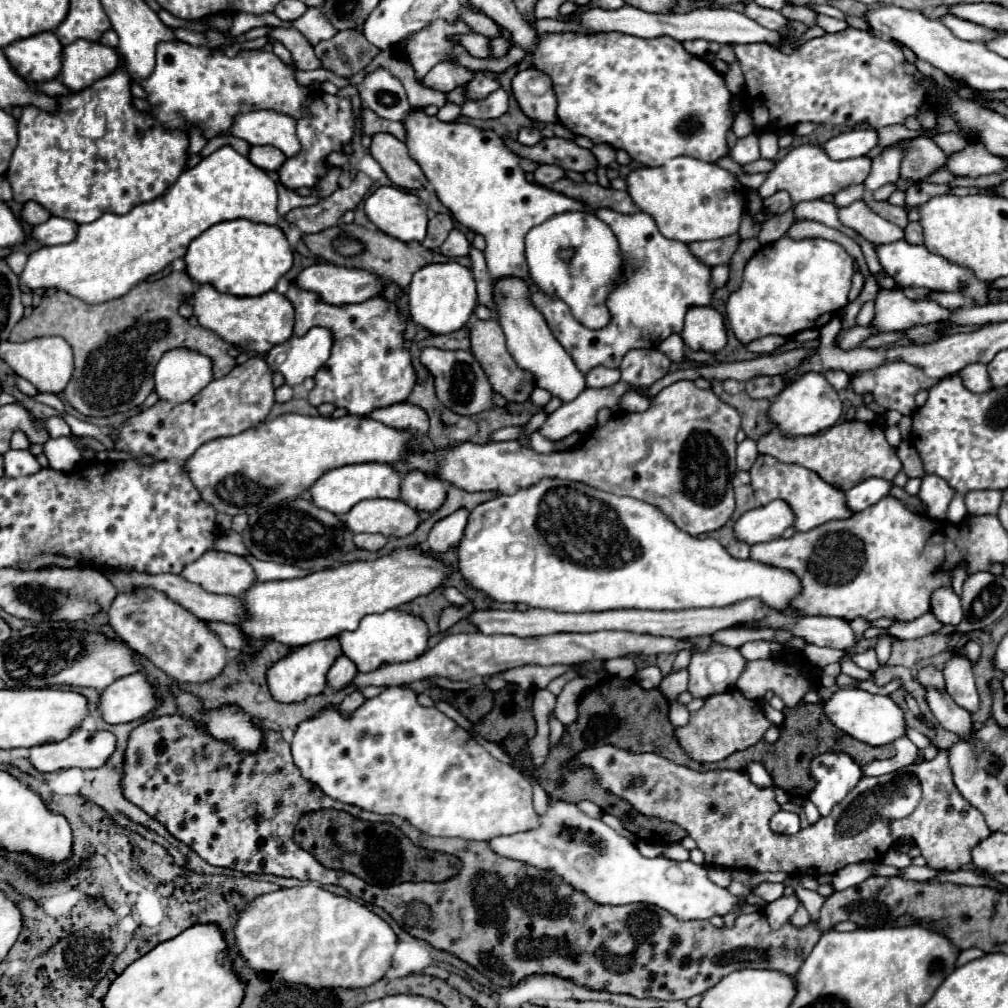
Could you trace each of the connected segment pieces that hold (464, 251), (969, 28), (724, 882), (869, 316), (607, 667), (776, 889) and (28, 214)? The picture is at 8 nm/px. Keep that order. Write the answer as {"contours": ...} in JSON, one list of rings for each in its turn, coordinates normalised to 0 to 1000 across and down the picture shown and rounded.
{"contours":[[[[447,228],[447,232],[443,234],[443,238],[438,244],[438,252],[445,254],[445,256],[453,256],[453,254],[465,254],[465,238],[457,228]]],[[[943,14],[936,16],[934,22],[936,22],[949,38],[961,40],[961,42],[983,42],[985,38],[991,38],[993,34],[997,34],[997,32],[993,32],[993,30],[981,30],[981,28],[977,28],[977,26],[969,26],[967,22],[953,20],[953,18],[943,16]]],[[[702,859],[702,870],[715,881],[723,881],[725,877],[725,863],[719,863],[715,859]]],[[[858,300],[852,313],[850,313],[850,321],[852,323],[862,323],[862,319],[866,317],[868,313],[868,306],[866,306],[866,300]]],[[[608,653],[604,657],[598,659],[598,665],[608,669],[608,671],[614,671],[614,673],[628,673],[632,663],[630,663],[630,657],[624,655],[624,653]]],[[[755,877],[755,879],[749,881],[749,885],[755,891],[759,891],[761,895],[767,895],[767,893],[771,893],[771,891],[777,889],[777,879],[775,877]]],[[[27,200],[27,202],[23,204],[21,214],[23,214],[25,220],[29,220],[29,222],[33,222],[33,224],[37,224],[37,222],[41,222],[41,220],[47,220],[47,218],[51,216],[49,208],[45,208],[43,204],[39,204],[37,200]]]]}

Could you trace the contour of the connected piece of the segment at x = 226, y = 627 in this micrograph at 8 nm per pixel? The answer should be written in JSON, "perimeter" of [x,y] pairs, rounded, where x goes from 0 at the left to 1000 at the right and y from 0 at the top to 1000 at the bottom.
{"perimeter":[[[205,617],[207,625],[211,629],[215,629],[221,637],[223,643],[229,643],[229,645],[241,645],[245,641],[245,635],[241,631],[241,627],[237,625],[237,621],[233,619],[223,619],[223,617]]]}

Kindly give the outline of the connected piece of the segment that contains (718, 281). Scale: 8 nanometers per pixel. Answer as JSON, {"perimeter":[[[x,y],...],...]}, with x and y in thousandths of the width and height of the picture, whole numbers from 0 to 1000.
{"perimeter":[[[715,262],[715,264],[709,264],[707,270],[705,270],[705,284],[707,286],[715,286],[723,276],[723,264],[721,262]]]}

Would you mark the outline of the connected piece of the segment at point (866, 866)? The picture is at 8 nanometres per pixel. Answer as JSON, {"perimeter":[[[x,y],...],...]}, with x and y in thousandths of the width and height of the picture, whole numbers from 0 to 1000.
{"perimeter":[[[852,855],[846,859],[838,859],[836,863],[832,863],[830,867],[826,867],[824,879],[826,883],[832,883],[832,879],[850,879],[856,873],[860,873],[866,865],[866,855]]]}

